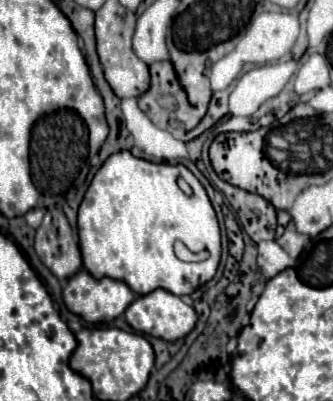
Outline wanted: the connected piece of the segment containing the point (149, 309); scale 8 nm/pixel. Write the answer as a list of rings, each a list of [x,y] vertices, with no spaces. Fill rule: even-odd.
[[[154,290],[146,296],[138,296],[126,308],[124,316],[134,330],[158,336],[162,340],[184,338],[198,320],[192,306],[164,290]]]

